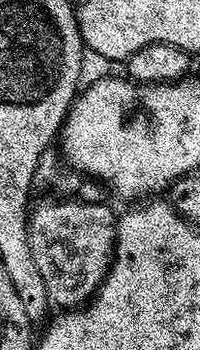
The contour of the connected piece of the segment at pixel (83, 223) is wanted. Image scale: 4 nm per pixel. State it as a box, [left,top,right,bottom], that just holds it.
[28,201,116,310]

